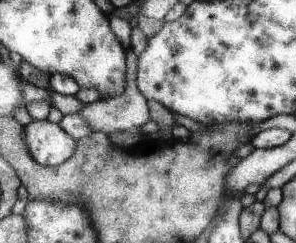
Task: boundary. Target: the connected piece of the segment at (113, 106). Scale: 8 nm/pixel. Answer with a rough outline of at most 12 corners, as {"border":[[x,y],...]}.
{"border":[[128,76],[118,97],[99,98],[78,111],[95,131],[131,132],[152,120],[147,98]]}

